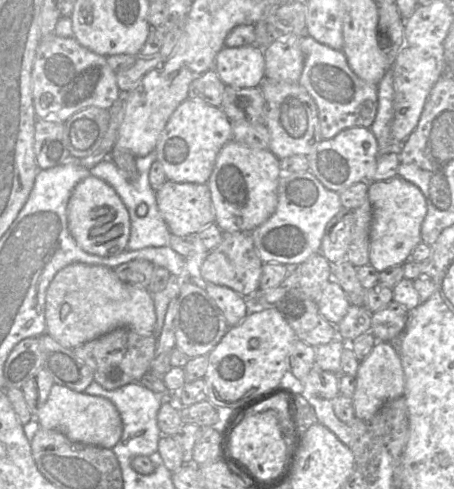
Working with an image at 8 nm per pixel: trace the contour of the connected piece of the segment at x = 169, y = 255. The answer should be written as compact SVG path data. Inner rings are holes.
M170 246L147 247L139 250L126 249L122 253L112 257L102 257L103 263L87 263L90 265L102 265L113 267L131 260L144 259L153 263L155 266L166 268L173 275L183 275L184 258Z

